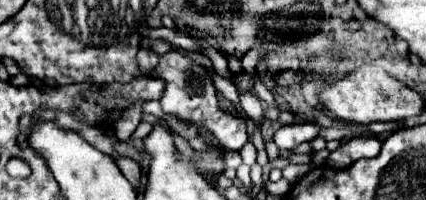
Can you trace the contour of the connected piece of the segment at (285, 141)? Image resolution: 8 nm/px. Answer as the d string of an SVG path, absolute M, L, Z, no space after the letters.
M304 122L304 124L292 124L292 126L282 126L278 128L278 132L274 134L274 142L278 148L296 148L302 142L310 142L312 138L318 136L318 126L312 122Z

